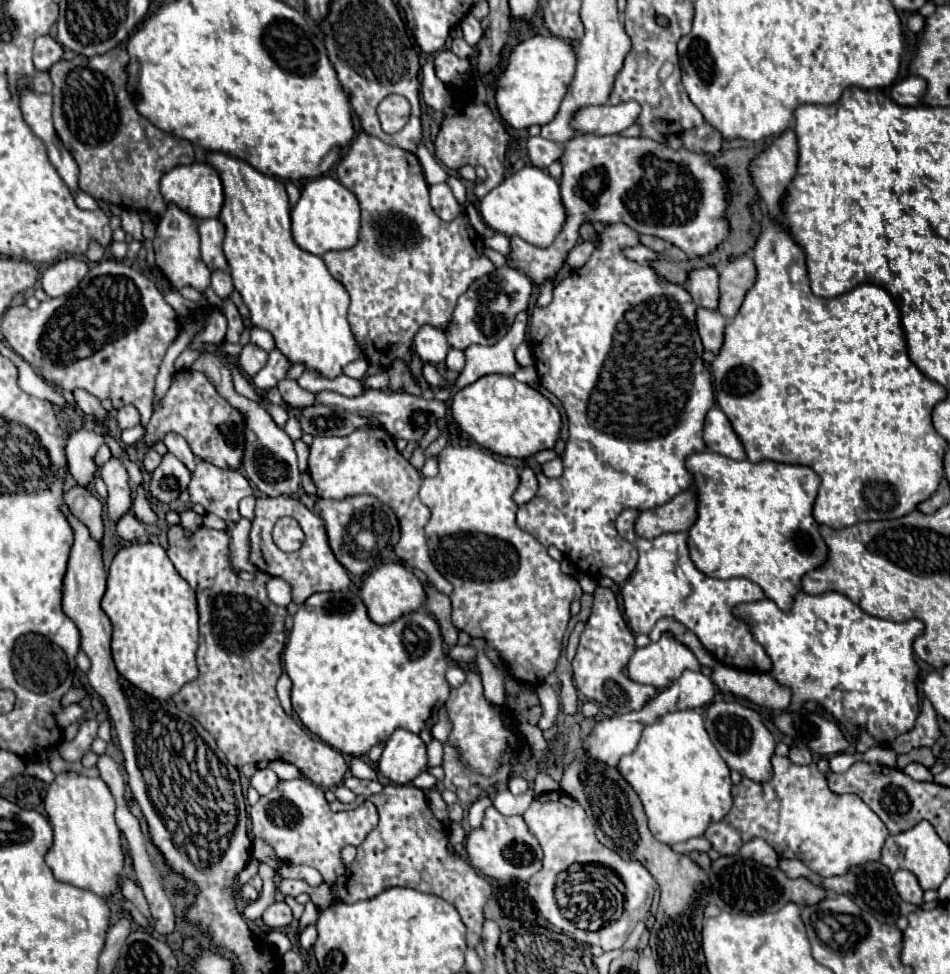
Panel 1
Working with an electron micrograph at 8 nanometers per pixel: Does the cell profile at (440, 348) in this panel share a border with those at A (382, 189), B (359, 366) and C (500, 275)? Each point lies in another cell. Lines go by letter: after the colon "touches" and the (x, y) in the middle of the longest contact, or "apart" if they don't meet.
A: touches (417, 332)
B: apart
C: touches (447, 339)

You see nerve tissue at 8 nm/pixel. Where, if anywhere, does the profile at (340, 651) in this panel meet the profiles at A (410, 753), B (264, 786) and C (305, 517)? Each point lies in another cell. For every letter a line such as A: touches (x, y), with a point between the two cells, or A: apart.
A: touches (401, 728)
B: apart
C: touches (324, 591)

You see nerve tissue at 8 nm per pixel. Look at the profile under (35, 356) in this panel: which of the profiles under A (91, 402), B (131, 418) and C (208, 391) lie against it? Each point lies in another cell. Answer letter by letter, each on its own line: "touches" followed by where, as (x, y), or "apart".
A: touches (88, 392)
B: touches (138, 412)
C: touches (150, 416)

